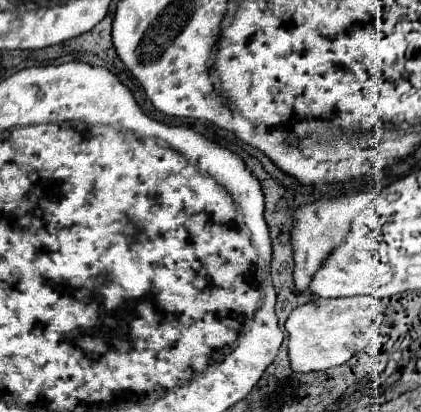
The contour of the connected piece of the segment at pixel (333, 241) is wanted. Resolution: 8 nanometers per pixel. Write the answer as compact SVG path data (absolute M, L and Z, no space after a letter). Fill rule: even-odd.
M361 192L361 194L349 194L343 198L333 198L333 200L321 200L321 202L313 202L309 206L301 206L295 210L295 228L293 228L293 250L295 250L295 286L305 292L309 292L309 282L313 278L313 274L319 270L319 266L323 264L323 260L327 260L327 256L345 240L345 236L349 234L349 226L353 222L353 218L371 202L373 194L369 192Z

